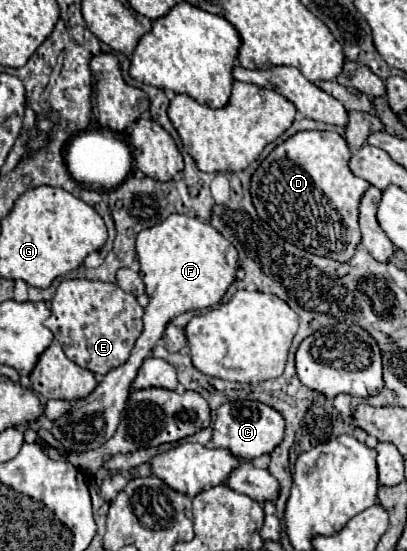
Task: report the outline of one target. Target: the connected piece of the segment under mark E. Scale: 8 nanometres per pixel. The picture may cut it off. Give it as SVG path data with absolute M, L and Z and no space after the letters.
M86 278L62 280L56 296L50 302L50 310L52 316L44 322L44 326L52 330L54 338L62 344L64 354L78 366L100 376L128 360L142 332L144 308L138 304L134 294L124 292L118 284L112 282Z

